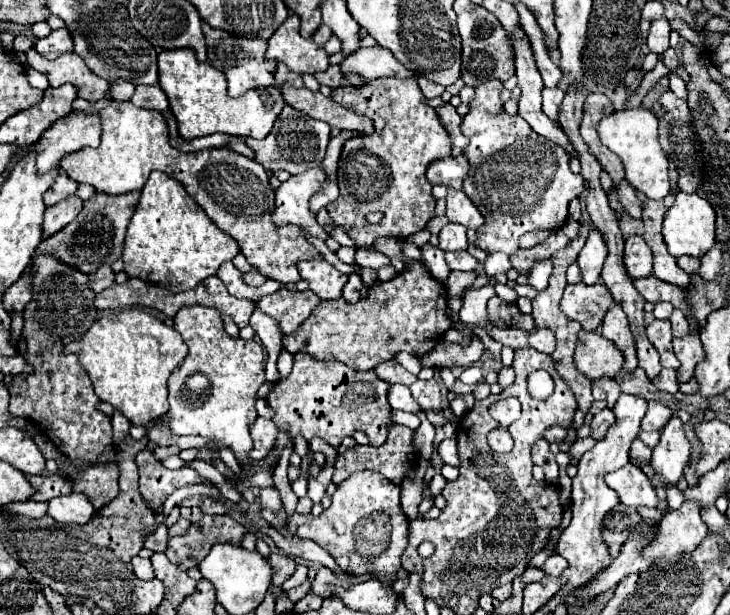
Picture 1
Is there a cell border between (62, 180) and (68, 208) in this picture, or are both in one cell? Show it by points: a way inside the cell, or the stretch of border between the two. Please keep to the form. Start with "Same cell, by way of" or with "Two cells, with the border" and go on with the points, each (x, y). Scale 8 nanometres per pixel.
Two cells, with the border (47, 207), (52, 207), (53, 205), (56, 205), (57, 203), (63, 201), (63, 199), (66, 199), (67, 197), (70, 197), (71, 195), (75, 194)

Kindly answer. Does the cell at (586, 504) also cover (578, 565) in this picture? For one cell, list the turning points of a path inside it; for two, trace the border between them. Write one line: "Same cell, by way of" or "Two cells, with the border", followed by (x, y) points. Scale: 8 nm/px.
Same cell, by way of (579, 529)

